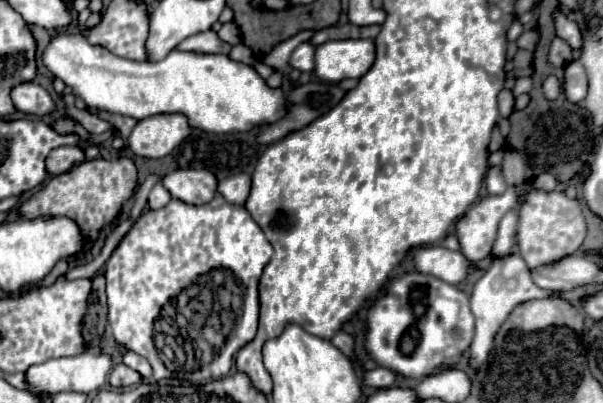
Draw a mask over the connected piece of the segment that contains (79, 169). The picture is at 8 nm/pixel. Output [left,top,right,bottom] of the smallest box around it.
[21,157,137,241]

